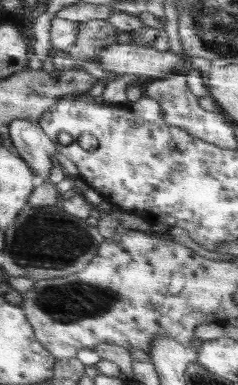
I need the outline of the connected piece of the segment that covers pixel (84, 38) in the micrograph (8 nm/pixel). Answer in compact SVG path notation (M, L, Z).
M88 20L78 22L79 33L68 53L67 66L72 69L82 69L82 62L97 62L96 55L102 47L116 43L117 32L109 22L104 20Z

